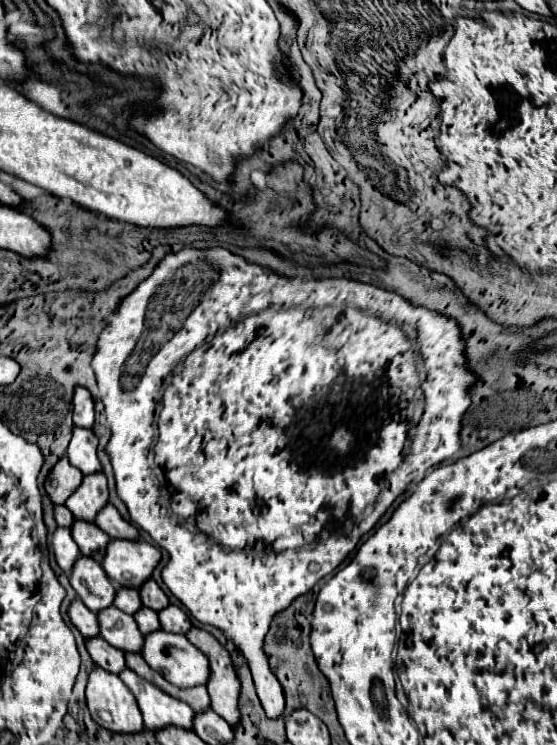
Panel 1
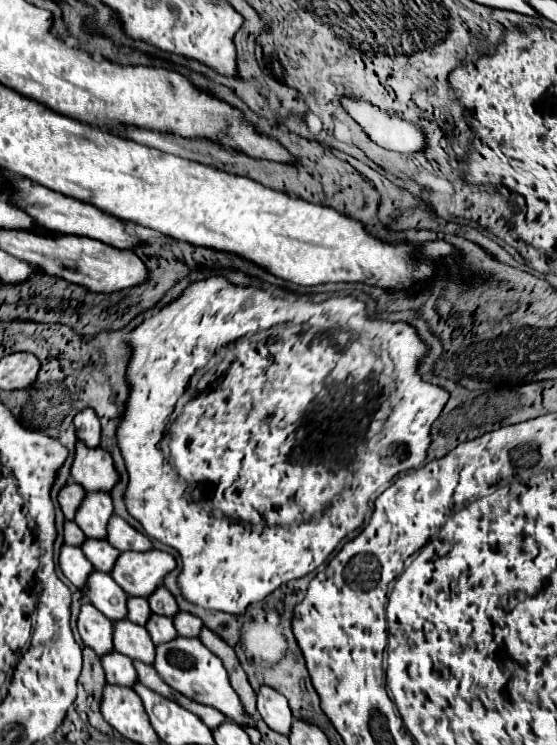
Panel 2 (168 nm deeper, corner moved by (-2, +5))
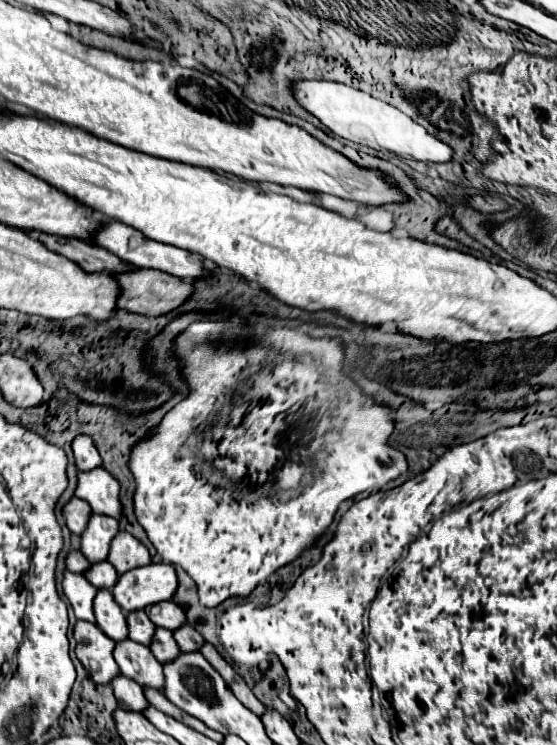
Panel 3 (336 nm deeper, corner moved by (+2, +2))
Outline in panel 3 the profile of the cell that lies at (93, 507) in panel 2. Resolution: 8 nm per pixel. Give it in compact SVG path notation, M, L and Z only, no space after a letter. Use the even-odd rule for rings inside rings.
M92 513L86 531L80 535L80 549L90 563L104 561L108 557L108 545L118 533L118 521L114 517Z

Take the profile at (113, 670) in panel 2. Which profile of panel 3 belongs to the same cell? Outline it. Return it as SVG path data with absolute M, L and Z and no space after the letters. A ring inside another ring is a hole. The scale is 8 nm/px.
M114 677L110 683L114 689L114 697L118 699L120 707L128 707L130 711L144 711L148 707L148 701L142 693L142 687L136 681L130 681L128 677Z

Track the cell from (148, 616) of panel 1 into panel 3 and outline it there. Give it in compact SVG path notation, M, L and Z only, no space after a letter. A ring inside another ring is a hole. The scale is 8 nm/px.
M156 629L154 637L152 637L152 643L150 643L150 649L154 653L154 657L160 661L160 663L166 663L166 661L172 661L174 657L178 657L180 649L178 649L178 643L174 641L172 633L168 629Z

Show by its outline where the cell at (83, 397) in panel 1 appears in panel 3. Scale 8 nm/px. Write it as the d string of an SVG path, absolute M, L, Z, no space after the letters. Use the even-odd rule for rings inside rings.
M78 435L72 441L72 451L74 451L74 457L76 457L76 465L82 471L96 469L96 467L102 465L102 459L100 459L100 455L94 447L94 441L90 441L90 437L86 437L86 435Z

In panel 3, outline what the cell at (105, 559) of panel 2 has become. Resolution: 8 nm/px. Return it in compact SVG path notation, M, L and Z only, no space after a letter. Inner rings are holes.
M98 561L98 565L90 565L90 569L86 569L84 575L94 587L104 587L104 589L112 589L118 579L116 569L110 567L108 561Z

